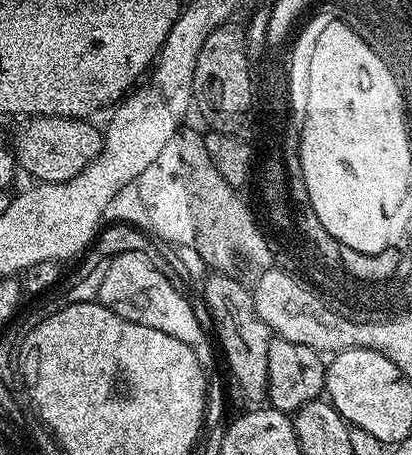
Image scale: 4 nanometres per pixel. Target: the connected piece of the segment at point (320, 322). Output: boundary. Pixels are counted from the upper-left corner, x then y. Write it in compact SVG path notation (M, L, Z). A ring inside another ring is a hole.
M267 268L260 274L263 275L259 283L253 286L255 311L270 328L272 335L293 340L293 344L305 344L305 348L313 348L324 356L334 356L342 350L356 350L359 346L369 350L383 346L383 330L379 330L379 326L351 325L335 317L335 314L328 314L327 306L317 300L315 290L310 285L302 286L294 273Z

